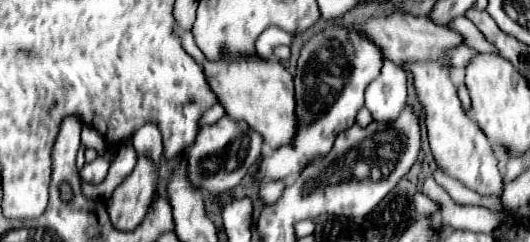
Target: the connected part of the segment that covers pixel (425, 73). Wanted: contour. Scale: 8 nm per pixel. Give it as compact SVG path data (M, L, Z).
M404 63L404 69L410 69L414 75L414 85L418 89L418 99L426 113L426 129L430 139L430 149L436 159L438 169L442 169L452 179L458 179L464 187L480 195L500 195L502 193L502 175L498 171L498 161L492 151L492 145L482 135L476 121L468 117L462 109L456 95L456 85L450 81L450 73L440 67L440 63Z

